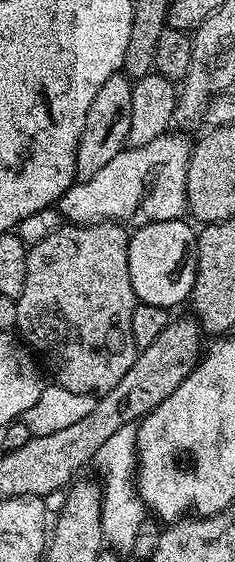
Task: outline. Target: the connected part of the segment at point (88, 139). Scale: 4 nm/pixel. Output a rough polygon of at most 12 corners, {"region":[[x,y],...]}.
{"region":[[134,82],[100,84],[84,116],[75,179],[92,180],[125,150]]}

